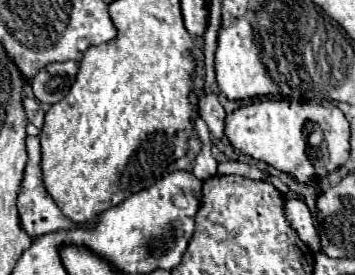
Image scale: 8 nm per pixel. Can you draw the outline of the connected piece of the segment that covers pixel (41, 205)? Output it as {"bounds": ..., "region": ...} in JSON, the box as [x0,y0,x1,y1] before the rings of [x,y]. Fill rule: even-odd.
{"bounds":[18,136,78,238],"region":[[[28,136],[26,138],[26,146],[28,146],[28,164],[26,164],[26,172],[24,172],[24,180],[22,180],[22,192],[18,194],[18,214],[20,214],[20,224],[22,230],[32,238],[40,238],[44,234],[50,232],[60,232],[60,230],[72,230],[78,228],[78,224],[74,224],[70,218],[66,218],[60,208],[54,204],[52,196],[46,192],[44,184],[42,184],[42,170],[40,170],[40,138],[36,136]]]}

